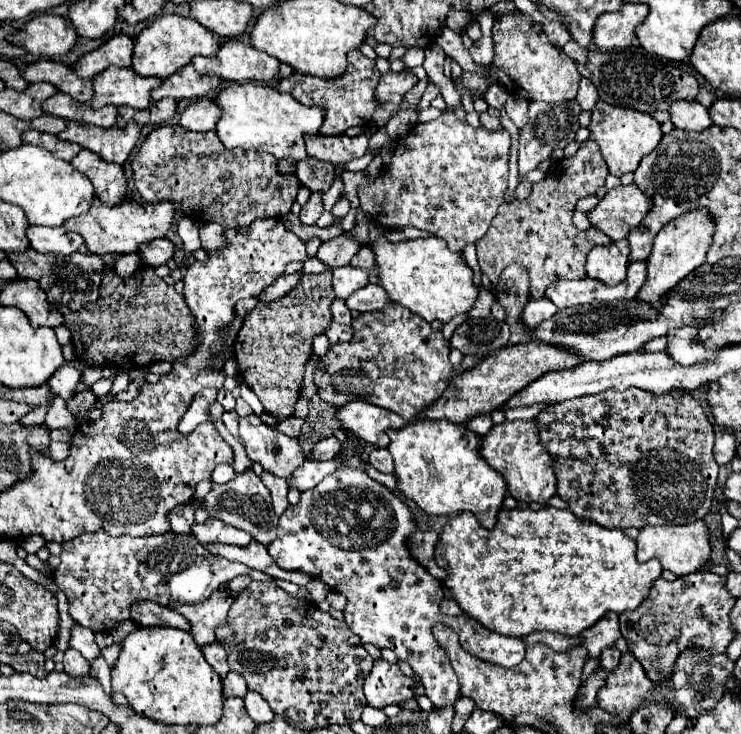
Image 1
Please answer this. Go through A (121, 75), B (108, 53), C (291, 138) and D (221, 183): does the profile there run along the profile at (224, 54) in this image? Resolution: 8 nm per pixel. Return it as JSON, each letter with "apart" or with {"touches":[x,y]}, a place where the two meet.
{"A":"apart","B":"apart","C":{"touches":[248,81]},"D":"apart"}

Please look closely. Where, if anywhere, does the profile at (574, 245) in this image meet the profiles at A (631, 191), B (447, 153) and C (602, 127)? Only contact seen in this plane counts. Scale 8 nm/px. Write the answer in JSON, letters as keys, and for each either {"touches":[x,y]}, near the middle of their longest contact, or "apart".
{"A":{"touches":[603,233]},"B":{"touches":[490,223]},"C":{"touches":[600,154]}}

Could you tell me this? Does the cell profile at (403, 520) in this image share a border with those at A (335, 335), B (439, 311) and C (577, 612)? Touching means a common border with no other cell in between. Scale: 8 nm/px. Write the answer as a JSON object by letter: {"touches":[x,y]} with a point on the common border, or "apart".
{"A":"apart","B":"apart","C":{"touches":[489,629]}}

